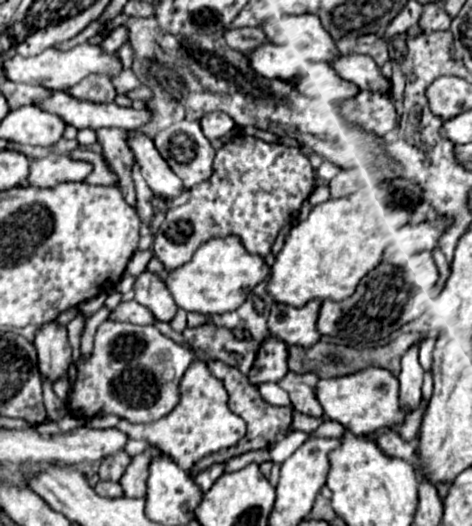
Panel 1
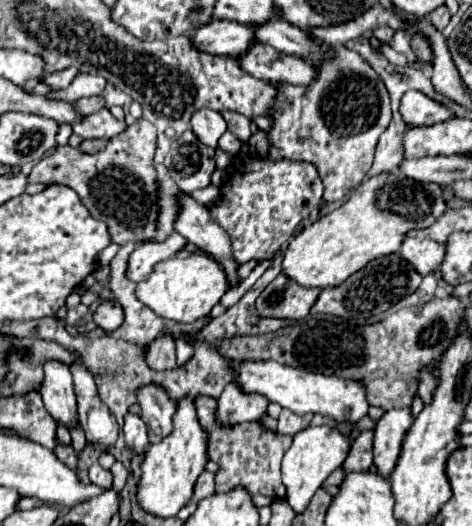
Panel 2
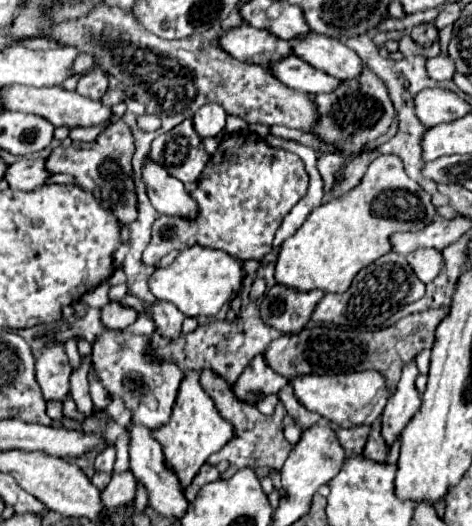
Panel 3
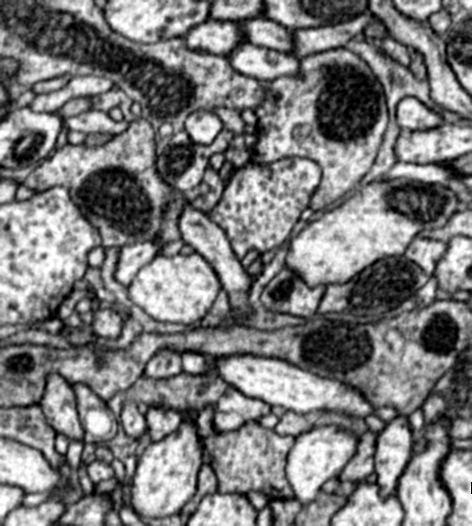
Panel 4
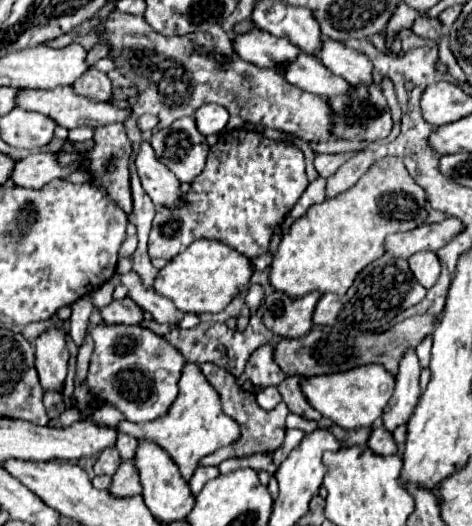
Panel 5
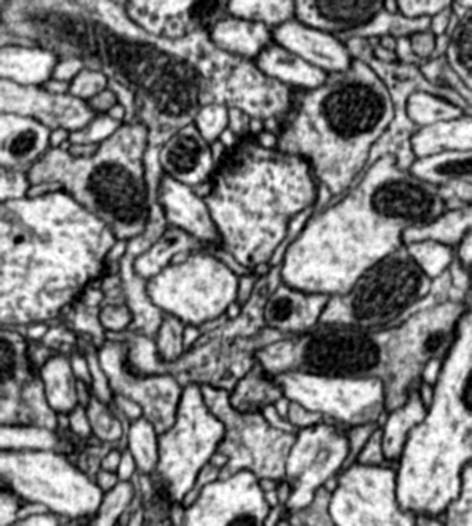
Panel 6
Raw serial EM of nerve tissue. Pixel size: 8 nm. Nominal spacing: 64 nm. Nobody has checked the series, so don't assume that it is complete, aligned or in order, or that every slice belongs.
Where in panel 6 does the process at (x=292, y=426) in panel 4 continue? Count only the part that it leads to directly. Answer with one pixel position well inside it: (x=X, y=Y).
(x=297, y=417)

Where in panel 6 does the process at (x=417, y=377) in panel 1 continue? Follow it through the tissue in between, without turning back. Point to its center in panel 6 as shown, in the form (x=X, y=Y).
(x=409, y=416)

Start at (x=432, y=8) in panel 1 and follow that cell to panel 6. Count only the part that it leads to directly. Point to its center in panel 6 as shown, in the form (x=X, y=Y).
(x=422, y=45)

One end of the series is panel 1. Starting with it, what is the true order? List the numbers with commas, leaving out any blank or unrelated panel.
1, 5, 3, 6, 2, 4

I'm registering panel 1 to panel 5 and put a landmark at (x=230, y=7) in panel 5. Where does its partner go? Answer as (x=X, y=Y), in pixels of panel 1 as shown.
(x=230, y=17)

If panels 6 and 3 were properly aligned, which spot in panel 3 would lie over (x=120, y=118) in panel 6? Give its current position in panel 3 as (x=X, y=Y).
(x=118, y=117)

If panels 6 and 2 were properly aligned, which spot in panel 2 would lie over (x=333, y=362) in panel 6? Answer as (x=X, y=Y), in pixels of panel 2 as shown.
(x=321, y=357)

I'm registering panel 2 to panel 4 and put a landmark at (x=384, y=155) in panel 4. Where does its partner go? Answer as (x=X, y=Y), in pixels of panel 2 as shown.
(x=383, y=153)

